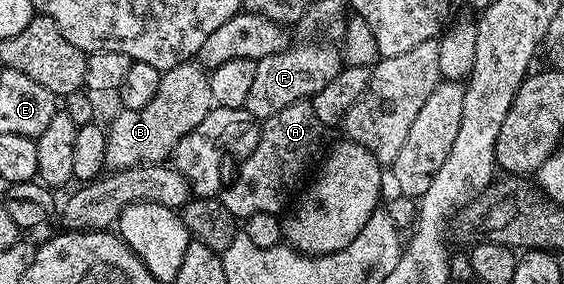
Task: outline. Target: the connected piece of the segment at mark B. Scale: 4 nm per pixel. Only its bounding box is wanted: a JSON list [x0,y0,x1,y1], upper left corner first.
[107,62,215,169]

